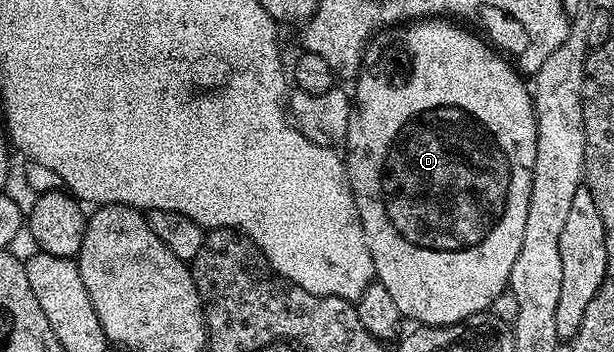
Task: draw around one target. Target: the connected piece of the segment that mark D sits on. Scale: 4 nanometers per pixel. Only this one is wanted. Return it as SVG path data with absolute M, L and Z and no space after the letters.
M449 18L414 20L382 30L365 50L365 59L355 80L355 115L350 119L349 133L345 136L349 154L344 157L344 161L367 246L371 250L376 279L387 286L402 317L409 319L410 316L417 320L413 322L418 325L458 324L469 316L492 309L495 298L508 289L511 266L515 266L515 258L519 258L519 246L523 246L523 226L527 226L527 206L531 202L537 141L533 98L526 81L524 84L521 80L524 80L522 73L504 55L499 54L492 44L482 39L476 31Z

